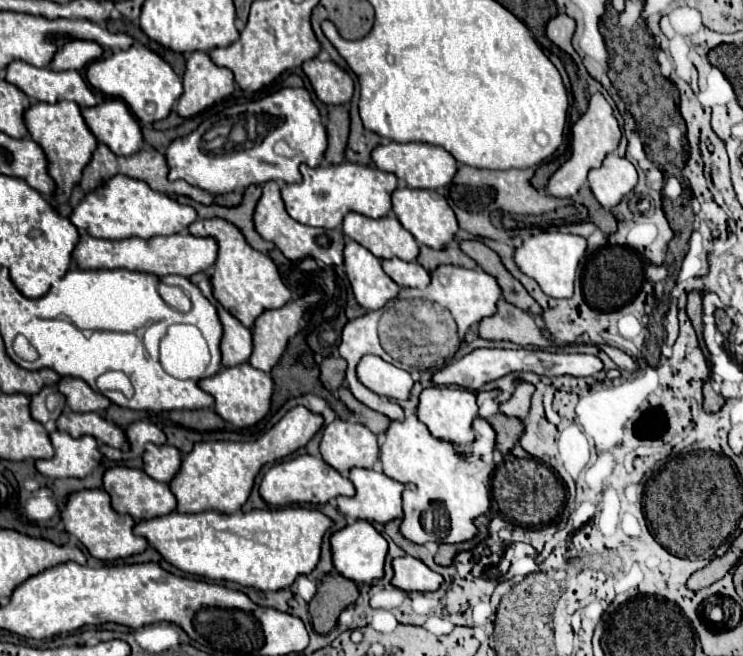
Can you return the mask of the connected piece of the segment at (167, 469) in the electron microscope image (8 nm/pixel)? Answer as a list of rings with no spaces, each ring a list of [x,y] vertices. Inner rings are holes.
[[[149,444],[149,448],[145,448],[143,462],[145,462],[145,472],[153,480],[167,484],[175,478],[175,474],[181,468],[181,454],[175,446],[169,446],[169,444],[163,444],[163,446]]]

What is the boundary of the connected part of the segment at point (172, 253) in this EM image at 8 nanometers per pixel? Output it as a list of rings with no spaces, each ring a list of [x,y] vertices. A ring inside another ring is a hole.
[[[189,232],[171,234],[171,236],[153,236],[149,240],[141,238],[127,238],[127,240],[101,240],[89,234],[83,234],[75,252],[75,262],[79,268],[93,270],[93,268],[129,268],[137,272],[149,272],[155,276],[179,274],[179,276],[193,276],[197,272],[205,272],[213,268],[217,260],[217,240],[211,236],[193,236]]]

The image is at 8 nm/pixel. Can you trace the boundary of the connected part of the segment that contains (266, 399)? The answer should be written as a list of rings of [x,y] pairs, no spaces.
[[[239,364],[233,368],[225,368],[219,374],[211,378],[199,380],[199,386],[215,396],[215,412],[229,424],[237,428],[247,428],[257,424],[261,418],[267,416],[269,404],[271,404],[271,392],[273,392],[273,380],[267,372],[261,372],[253,368],[251,364]]]

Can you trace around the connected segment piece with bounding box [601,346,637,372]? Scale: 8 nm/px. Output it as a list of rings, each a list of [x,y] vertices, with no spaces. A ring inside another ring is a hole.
[[[603,346],[601,350],[603,350],[603,352],[617,364],[619,370],[627,370],[627,372],[635,372],[635,370],[637,370],[635,360],[633,360],[629,354],[625,354],[623,350],[619,350],[619,348],[611,348],[611,346]]]

